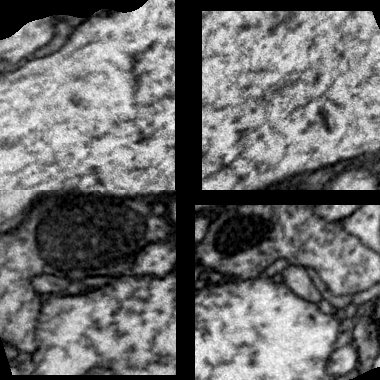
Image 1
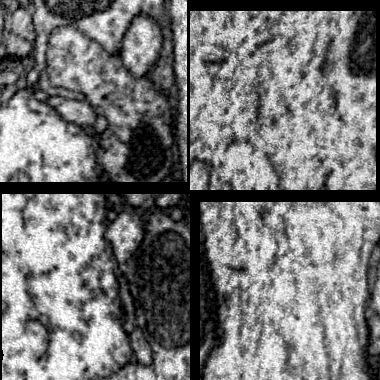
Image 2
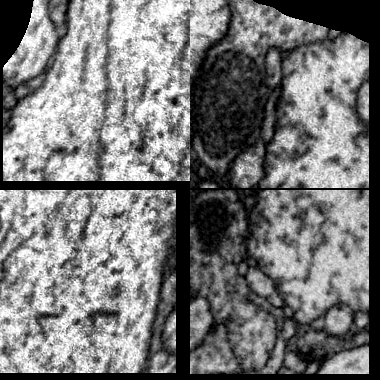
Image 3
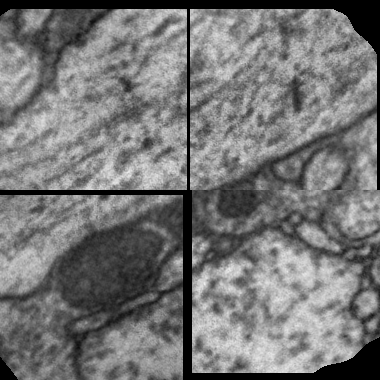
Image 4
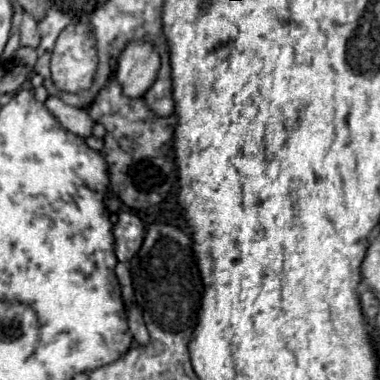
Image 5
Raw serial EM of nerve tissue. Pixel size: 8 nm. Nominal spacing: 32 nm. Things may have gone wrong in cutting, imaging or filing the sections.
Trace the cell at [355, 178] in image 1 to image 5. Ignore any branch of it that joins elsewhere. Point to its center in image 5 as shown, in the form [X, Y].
[138, 66]

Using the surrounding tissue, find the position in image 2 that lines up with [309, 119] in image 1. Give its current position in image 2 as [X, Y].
[220, 76]

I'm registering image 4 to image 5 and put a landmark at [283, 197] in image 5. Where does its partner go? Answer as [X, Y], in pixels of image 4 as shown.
[138, 121]

